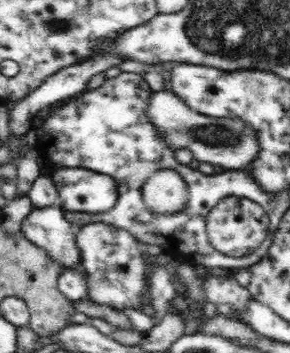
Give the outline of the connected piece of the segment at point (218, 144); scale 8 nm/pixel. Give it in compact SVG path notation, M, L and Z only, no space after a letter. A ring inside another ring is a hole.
M170 89L152 92L146 115L172 149L188 148L192 152L194 164L209 162L227 170L244 171L260 152L258 137L244 120L204 116L184 104Z

